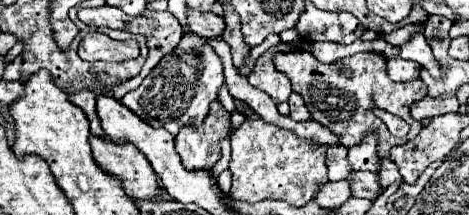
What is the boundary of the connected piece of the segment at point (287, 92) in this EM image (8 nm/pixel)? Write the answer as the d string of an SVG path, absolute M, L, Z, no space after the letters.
M281 42L281 44L277 44L275 48L271 48L269 52L261 54L261 56L257 58L255 68L253 68L251 74L247 76L249 82L255 84L255 88L267 92L277 104L279 104L279 102L287 102L293 90L291 90L289 78L275 70L271 58L273 58L275 52L289 52L289 50L291 50L291 48L289 48L288 43Z

